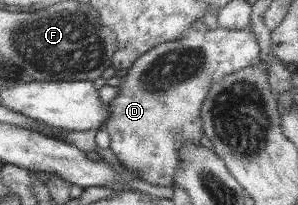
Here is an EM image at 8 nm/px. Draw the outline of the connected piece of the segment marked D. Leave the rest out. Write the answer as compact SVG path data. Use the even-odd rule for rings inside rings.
M196 20L178 39L157 44L142 54L135 60L131 69L128 69L126 76L114 81L119 86L120 93L110 101L110 117L104 126L111 135L112 152L121 164L130 172L134 172L140 180L154 186L173 186L174 174L180 162L180 146L186 142L198 144L200 138L205 135L200 108L208 94L208 88L230 74L260 65L260 51L257 38L251 29L225 29L219 26L211 30L203 20Z

